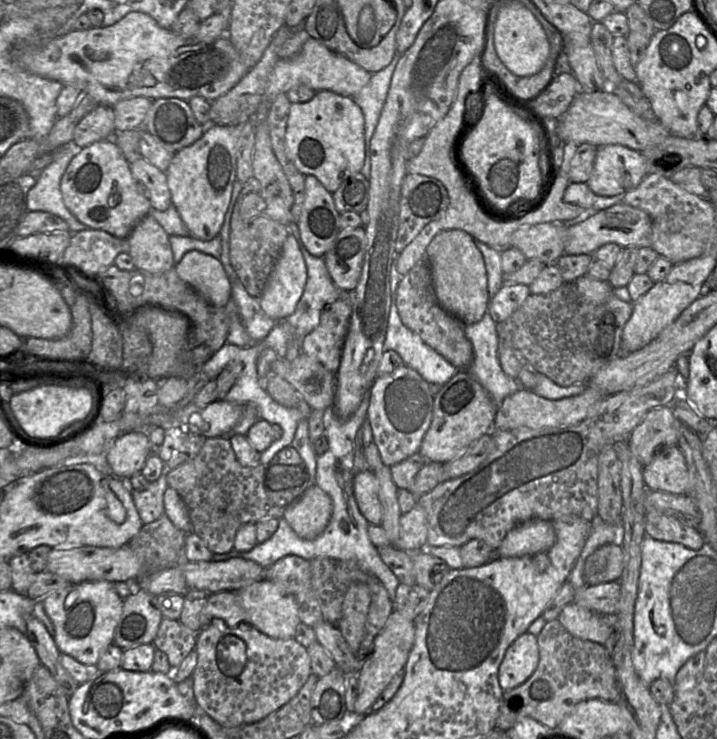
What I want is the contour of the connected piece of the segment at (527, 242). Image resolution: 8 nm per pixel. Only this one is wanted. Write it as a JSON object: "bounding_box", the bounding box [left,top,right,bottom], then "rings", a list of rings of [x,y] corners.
{"bounding_box":[510,223,567,265],"rings":[[[540,223],[522,226],[513,232],[510,247],[519,249],[527,259],[537,259],[546,265],[564,255],[567,224]]]}

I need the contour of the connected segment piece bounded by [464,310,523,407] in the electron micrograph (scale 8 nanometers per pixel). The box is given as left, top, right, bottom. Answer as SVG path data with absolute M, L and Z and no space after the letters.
M487 310L479 322L464 325L464 330L474 352L473 360L466 369L499 407L506 397L523 388L518 380L508 377L500 365L496 325Z

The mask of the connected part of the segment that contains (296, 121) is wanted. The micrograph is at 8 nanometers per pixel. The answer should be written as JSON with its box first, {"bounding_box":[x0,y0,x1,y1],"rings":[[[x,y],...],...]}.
{"bounding_box":[285,90,365,193],"rings":[[[329,90],[317,91],[314,97],[307,102],[291,103],[286,135],[285,135],[285,145],[286,145],[287,156],[293,162],[297,170],[304,175],[315,176],[321,182],[321,184],[326,188],[326,190],[328,190],[330,193],[333,193],[338,189],[340,184],[347,177],[355,173],[361,172],[361,169],[363,168],[365,160],[365,130],[364,130],[363,112],[361,108],[356,103],[354,103],[352,97],[350,96],[342,96]]]}

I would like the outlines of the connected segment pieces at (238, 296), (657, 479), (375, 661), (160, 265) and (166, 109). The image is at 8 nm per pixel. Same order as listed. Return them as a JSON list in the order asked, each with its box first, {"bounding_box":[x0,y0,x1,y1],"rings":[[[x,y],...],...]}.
[{"bounding_box":[220,259,276,342],"rings":[[[220,259],[231,286],[231,299],[234,301],[241,322],[254,342],[260,342],[266,338],[271,329],[275,326],[276,321],[271,319],[262,310],[259,304],[259,298],[252,297],[245,290],[243,284],[236,279],[231,280],[225,263]]]},{"bounding_box":[643,446,691,495],"rings":[[[678,446],[662,449],[643,468],[646,489],[665,491],[677,495],[689,495],[691,479],[685,457]]]},{"bounding_box":[354,611,415,714],"rings":[[[398,611],[392,612],[386,625],[374,639],[371,655],[366,660],[361,661],[358,672],[358,696],[354,705],[356,714],[367,714],[394,676],[405,668],[414,644],[415,629],[413,620],[407,619]]]},{"bounding_box":[126,214,174,273],"rings":[[[150,214],[135,225],[126,239],[135,269],[158,273],[174,268],[169,235]]]},{"bounding_box":[141,98,204,152],"rings":[[[179,98],[152,100],[141,128],[171,152],[192,145],[204,133],[188,102]]]}]

